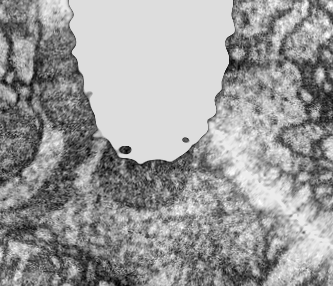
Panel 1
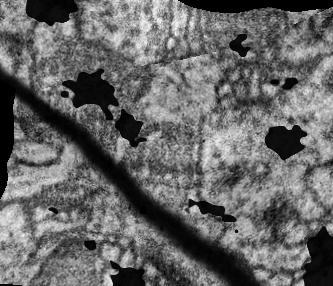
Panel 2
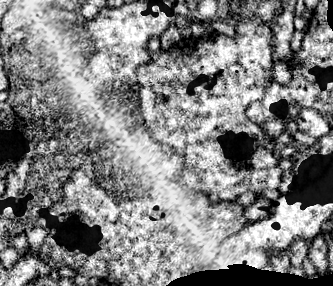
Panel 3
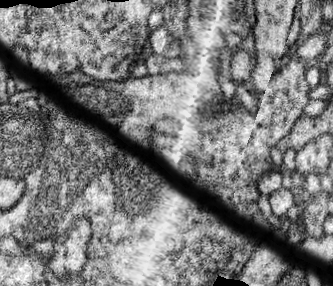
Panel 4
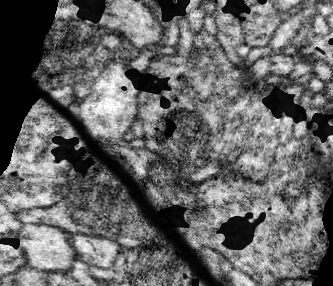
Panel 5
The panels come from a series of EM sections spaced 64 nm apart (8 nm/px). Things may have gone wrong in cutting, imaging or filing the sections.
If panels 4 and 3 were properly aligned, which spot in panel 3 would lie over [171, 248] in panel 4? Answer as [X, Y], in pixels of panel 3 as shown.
[165, 240]

